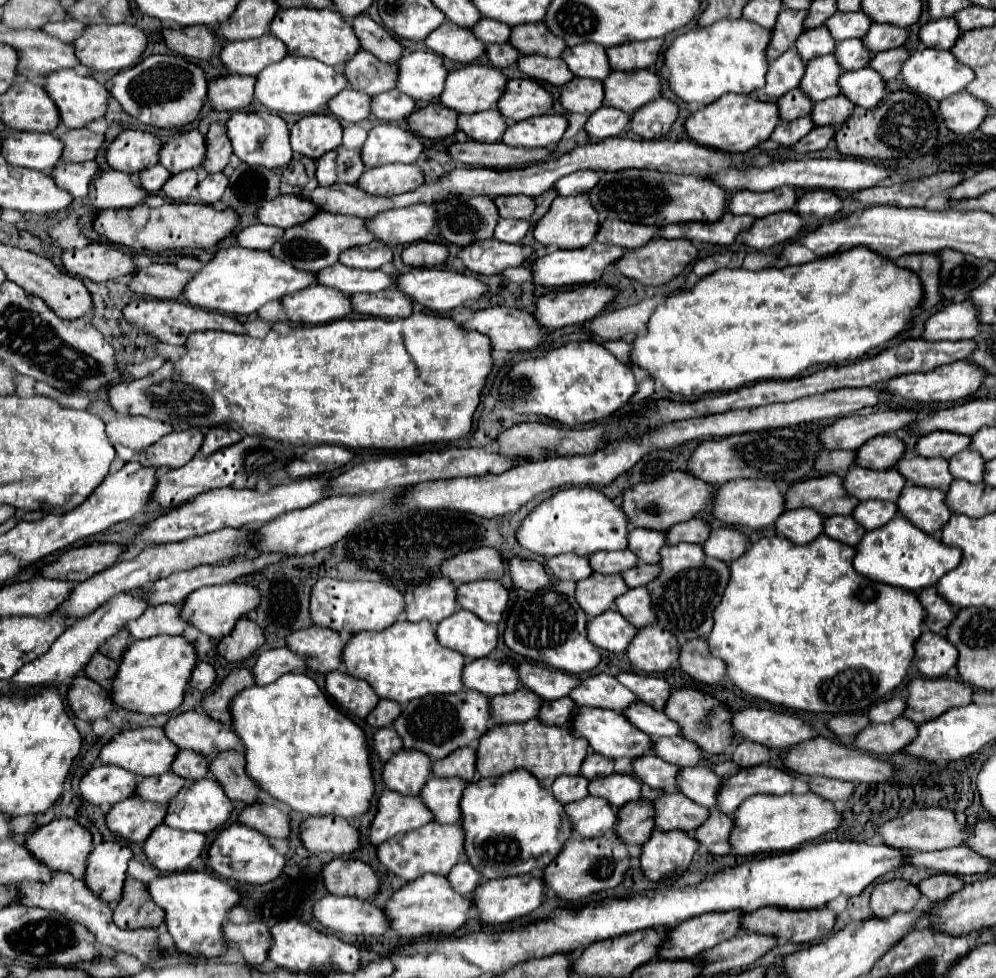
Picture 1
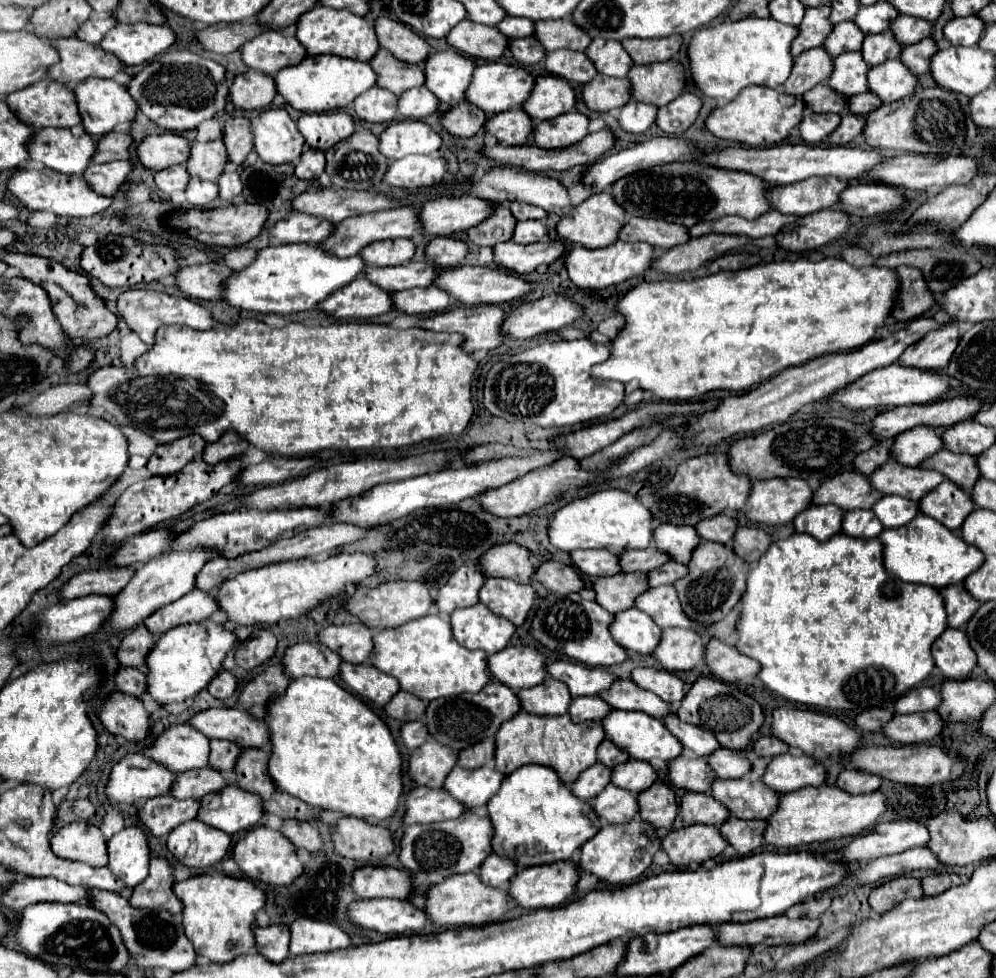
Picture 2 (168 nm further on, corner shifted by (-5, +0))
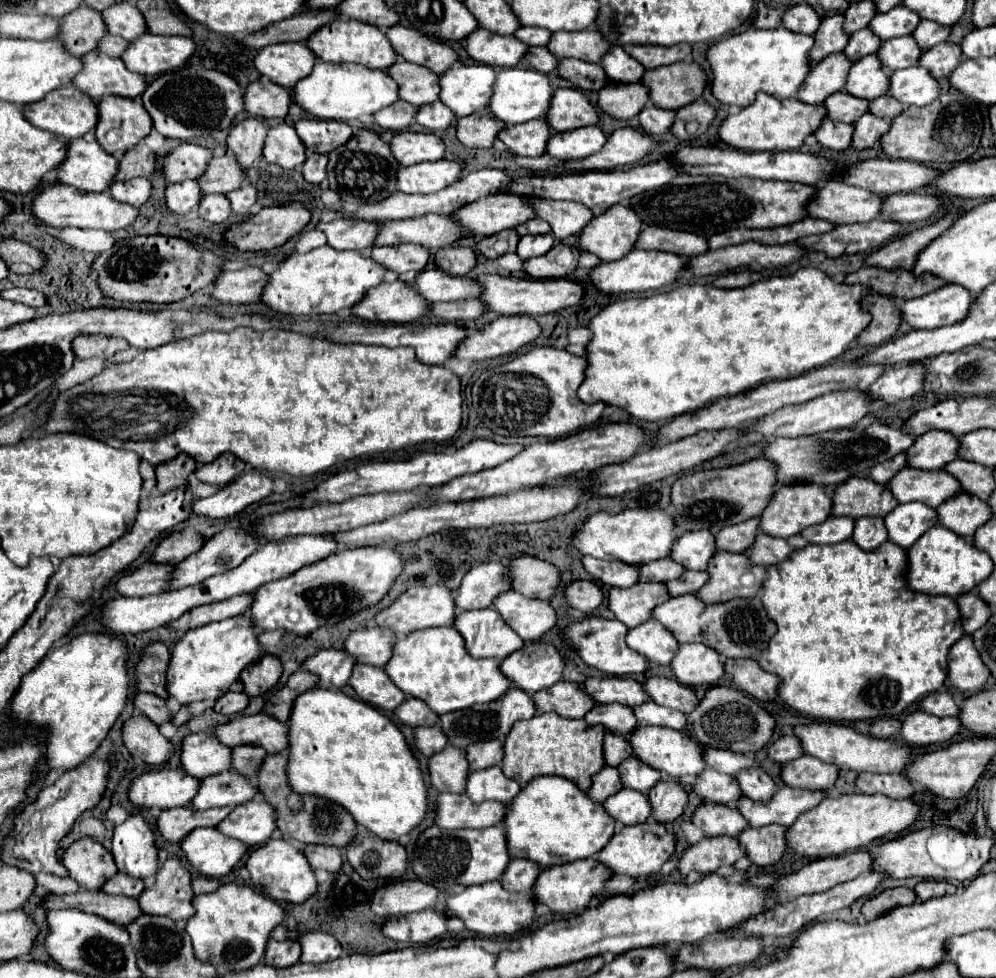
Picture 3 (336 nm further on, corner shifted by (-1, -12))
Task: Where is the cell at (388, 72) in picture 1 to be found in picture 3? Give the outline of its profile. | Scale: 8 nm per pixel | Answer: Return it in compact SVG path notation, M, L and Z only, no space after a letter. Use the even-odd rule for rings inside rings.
M398 60L394 66L390 66L388 72L398 82L402 100L408 100L414 106L438 100L438 74L430 72L428 68Z

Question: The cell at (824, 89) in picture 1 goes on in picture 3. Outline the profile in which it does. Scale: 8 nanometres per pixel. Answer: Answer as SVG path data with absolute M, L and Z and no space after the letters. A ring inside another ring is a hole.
M870 54L854 62L848 74L846 90L852 96L864 98L864 100L874 100L882 94L888 94L890 90L890 72L878 64L878 56Z

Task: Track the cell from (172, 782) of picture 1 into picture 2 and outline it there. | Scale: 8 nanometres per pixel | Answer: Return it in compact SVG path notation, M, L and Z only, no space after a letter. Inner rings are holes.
M198 768L198 770L178 774L170 794L178 800L184 800L184 798L200 800L210 792L218 792L222 786L226 786L226 780L222 778L220 772L212 768Z

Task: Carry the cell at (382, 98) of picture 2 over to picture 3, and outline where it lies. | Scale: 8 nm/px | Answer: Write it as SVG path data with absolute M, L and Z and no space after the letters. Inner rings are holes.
M398 100L394 104L390 104L388 108L380 110L374 114L374 120L380 128L384 130L392 130L392 132L400 132L400 130L406 130L412 120L414 120L414 112L418 108L414 108L410 102L406 100Z

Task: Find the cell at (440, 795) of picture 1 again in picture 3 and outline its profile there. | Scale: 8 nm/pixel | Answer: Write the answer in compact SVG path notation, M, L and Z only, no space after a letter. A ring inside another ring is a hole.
M500 766L484 768L478 772L470 772L468 776L468 786L466 792L474 802L484 802L484 800L498 800L498 802L512 802L514 796L522 788L518 782L510 780L504 776Z

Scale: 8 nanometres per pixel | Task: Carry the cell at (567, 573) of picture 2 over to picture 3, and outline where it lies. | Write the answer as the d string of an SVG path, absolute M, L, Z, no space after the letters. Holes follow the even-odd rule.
M578 580L578 582L572 582L566 588L566 600L570 602L572 608L576 608L576 610L580 610L584 614L590 614L602 604L604 594L602 594L602 590L600 590L600 586L596 582Z

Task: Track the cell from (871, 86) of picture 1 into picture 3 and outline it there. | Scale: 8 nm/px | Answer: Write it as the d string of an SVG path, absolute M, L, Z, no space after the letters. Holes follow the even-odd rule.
M922 66L904 68L890 76L890 96L904 106L926 106L940 96L940 84Z

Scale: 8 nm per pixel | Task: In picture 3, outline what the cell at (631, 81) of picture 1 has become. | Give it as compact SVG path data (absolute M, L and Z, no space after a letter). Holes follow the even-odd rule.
M678 62L656 70L646 70L642 84L650 88L656 106L678 110L698 100L706 88L706 72L696 62Z

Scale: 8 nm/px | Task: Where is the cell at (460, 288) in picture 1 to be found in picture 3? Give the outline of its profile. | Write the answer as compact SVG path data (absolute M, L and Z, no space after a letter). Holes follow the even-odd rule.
M482 274L476 278L480 286L484 288L484 294L480 300L488 306L488 310L502 314L502 316L514 316L514 314L526 314L526 316L538 316L538 314L550 314L558 312L562 308L570 308L578 304L584 296L584 286L574 280L558 278L558 280L538 280L530 276L500 276L500 274Z

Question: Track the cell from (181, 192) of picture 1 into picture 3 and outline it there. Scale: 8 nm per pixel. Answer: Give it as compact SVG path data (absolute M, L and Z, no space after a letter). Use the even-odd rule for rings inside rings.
M206 194L200 202L198 214L200 214L200 218L204 218L208 222L216 222L216 224L226 222L232 216L230 200L224 194Z

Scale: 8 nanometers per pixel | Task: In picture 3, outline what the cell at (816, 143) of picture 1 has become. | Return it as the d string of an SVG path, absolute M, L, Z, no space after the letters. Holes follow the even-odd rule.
M866 114L862 116L854 126L856 126L856 132L854 132L854 140L852 140L852 146L858 148L858 150L864 150L864 148L872 148L880 142L880 138L888 132L890 128L890 120L880 120L878 116L872 116L872 114Z

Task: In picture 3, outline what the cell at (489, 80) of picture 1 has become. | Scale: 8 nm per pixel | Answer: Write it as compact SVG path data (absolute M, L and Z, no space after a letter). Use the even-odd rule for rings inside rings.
M504 68L496 76L494 94L490 98L490 112L506 124L522 124L534 118L544 118L550 108L554 90L556 86L544 72L536 72L532 68Z

